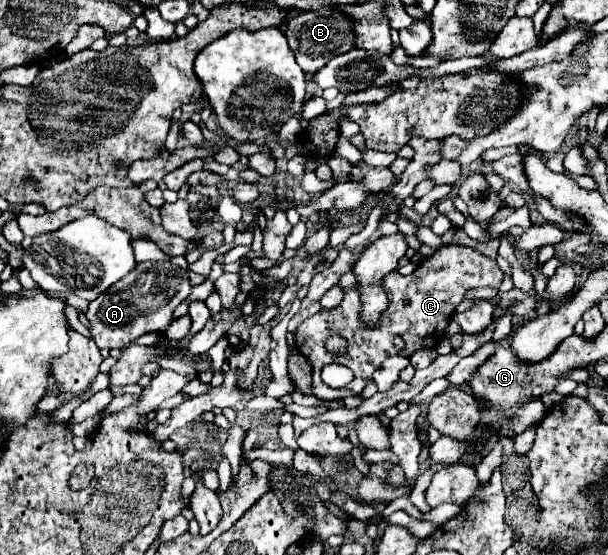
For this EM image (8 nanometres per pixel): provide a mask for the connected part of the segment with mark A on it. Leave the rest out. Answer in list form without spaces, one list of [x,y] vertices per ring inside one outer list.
[[[170,260],[168,262],[142,262],[136,266],[132,274],[112,284],[104,294],[100,294],[96,300],[90,302],[86,310],[86,318],[90,322],[90,336],[100,350],[112,350],[112,348],[124,348],[148,332],[162,332],[172,324],[176,306],[182,304],[190,296],[190,292],[192,292],[192,282],[188,278],[186,268],[180,268],[172,264]]]

